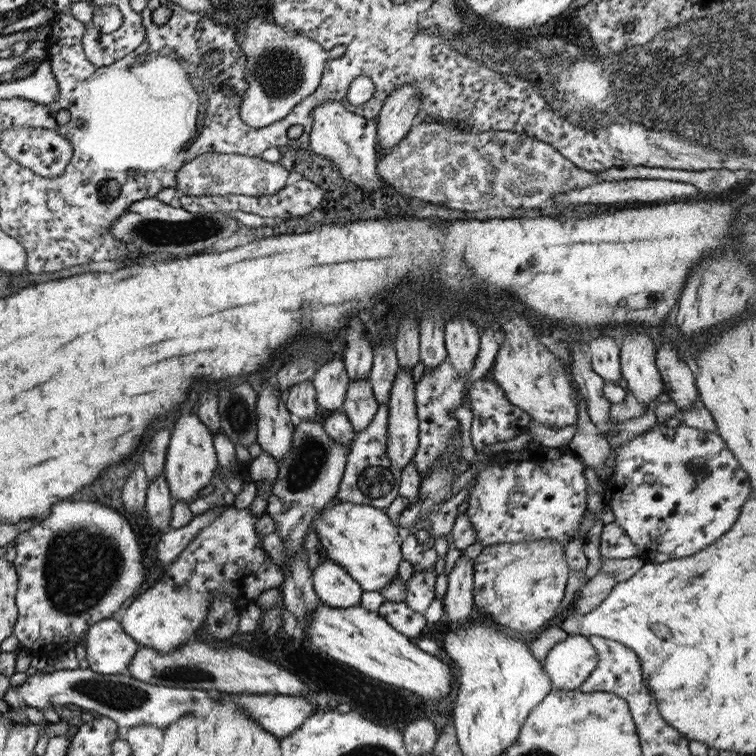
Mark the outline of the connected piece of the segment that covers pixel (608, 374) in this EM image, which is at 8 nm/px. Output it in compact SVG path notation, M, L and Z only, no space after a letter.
M607 334L597 336L588 344L590 354L590 369L603 380L604 384L618 384L620 381L620 348L615 345L613 338Z

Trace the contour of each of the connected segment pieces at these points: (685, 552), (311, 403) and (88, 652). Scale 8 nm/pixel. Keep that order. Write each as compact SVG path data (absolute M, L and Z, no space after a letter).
M652 422L649 429L612 450L615 453L614 473L608 479L606 505L613 513L613 522L636 544L635 556L644 564L683 558L717 540L734 525L739 508L751 490L747 474L739 468L737 460L716 432L683 424L667 427Z
M299 382L291 386L284 400L285 410L294 422L315 419L321 414L315 402L315 388L311 382Z
M111 617L94 622L84 632L85 665L93 672L125 675L128 662L137 652L136 642L121 628L120 621Z

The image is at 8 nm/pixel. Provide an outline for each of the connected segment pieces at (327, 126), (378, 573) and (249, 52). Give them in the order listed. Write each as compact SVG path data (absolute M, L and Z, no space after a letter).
M325 101L317 104L310 112L312 121L308 134L307 147L315 154L331 159L339 170L339 176L359 186L363 192L375 192L382 186L381 180L376 176L377 153L376 134L377 121L363 118L350 113L340 102Z
M331 500L331 508L323 508L319 514L313 518L310 528L316 534L318 544L324 550L326 557L338 564L349 576L361 587L362 591L377 591L390 583L391 579L397 575L397 565L402 556L400 553L401 538L397 535L397 528L391 524L391 520L386 516L384 510L371 506L359 506L359 504L334 504Z
M245 5L247 8L247 17L243 22L243 29L239 32L245 36L238 46L245 58L244 62L244 79L248 87L242 92L242 99L240 102L240 117L241 120L250 127L261 128L282 119L291 110L291 107L298 103L303 97L312 93L318 82L320 81L320 74L322 66L327 54L315 42L307 39L301 33L291 33L285 29L279 29L275 26L263 12L256 12L252 7Z

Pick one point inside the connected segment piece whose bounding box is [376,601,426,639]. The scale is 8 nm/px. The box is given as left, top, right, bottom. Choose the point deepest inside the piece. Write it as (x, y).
(404, 620)

